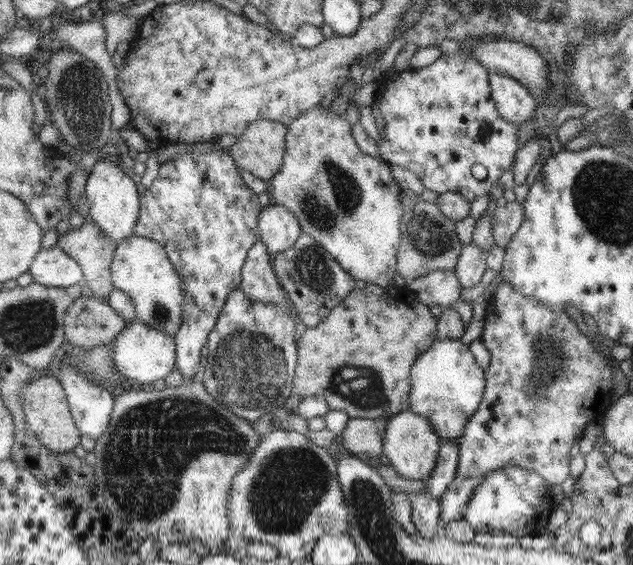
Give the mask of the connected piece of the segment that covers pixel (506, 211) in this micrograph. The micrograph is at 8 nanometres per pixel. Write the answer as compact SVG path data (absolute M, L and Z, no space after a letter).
M516 200L506 202L503 207L494 208L491 214L491 232L496 245L506 248L522 223L522 208Z

